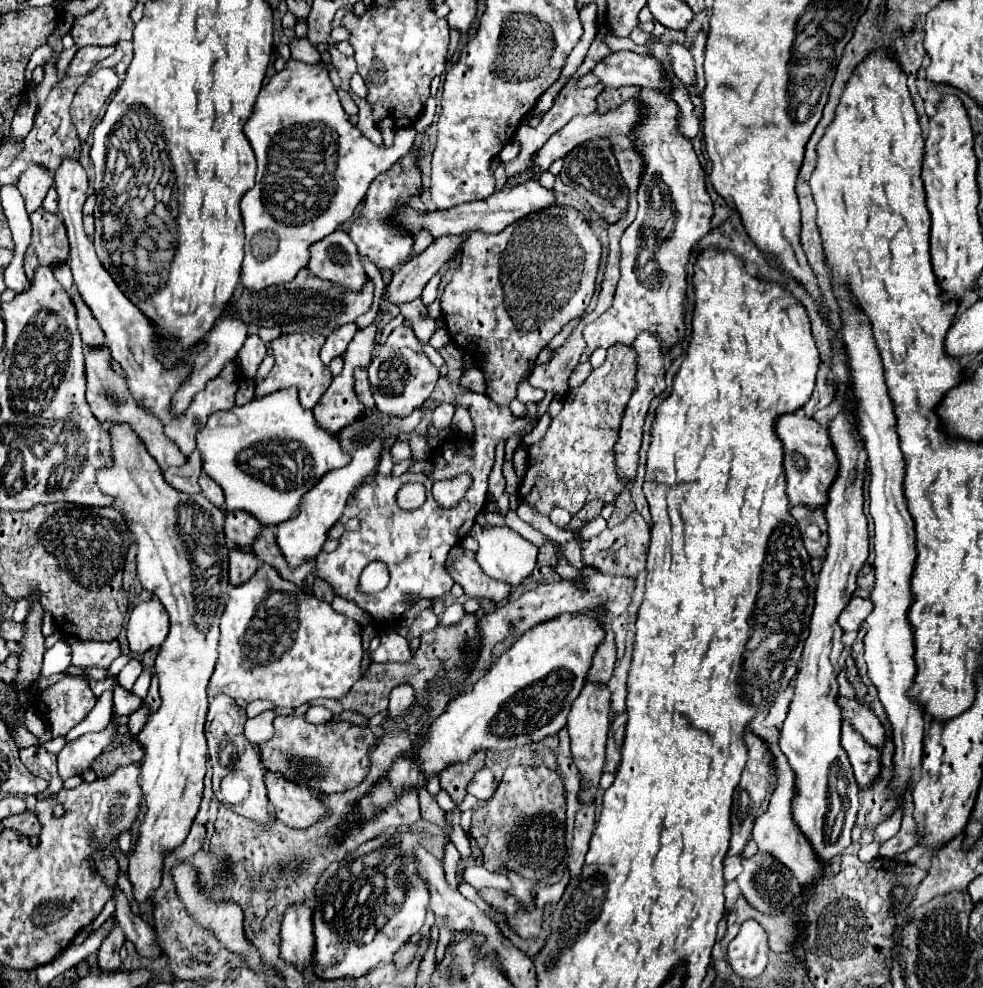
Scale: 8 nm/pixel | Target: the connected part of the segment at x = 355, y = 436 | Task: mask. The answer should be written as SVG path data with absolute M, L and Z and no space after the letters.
M372 409L368 411L368 415L358 417L354 423L346 425L342 431L336 433L338 443L342 445L342 451L348 453L352 457L352 461L342 467L342 469L334 469L334 473L326 473L326 477L322 477L322 481L318 481L318 485L314 485L314 489L310 489L310 493L306 493L306 497L302 497L302 509L298 509L298 515L292 517L290 521L284 521L282 525L278 525L278 545L288 561L290 567L300 565L304 559L316 557L322 551L322 545L326 541L326 533L328 529L338 521L338 517L344 511L344 505L348 501L348 497L352 495L354 489L358 489L364 479L368 475L372 475L380 463L382 457L382 415Z

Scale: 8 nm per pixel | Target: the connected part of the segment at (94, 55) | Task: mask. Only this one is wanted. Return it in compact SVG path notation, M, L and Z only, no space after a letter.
M82 47L78 49L78 53L74 55L72 63L68 65L68 75L86 75L90 73L98 61L106 59L108 55L112 55L116 51L116 47Z

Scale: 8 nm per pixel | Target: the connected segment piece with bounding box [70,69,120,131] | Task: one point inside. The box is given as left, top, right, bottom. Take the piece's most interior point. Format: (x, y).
(92, 94)

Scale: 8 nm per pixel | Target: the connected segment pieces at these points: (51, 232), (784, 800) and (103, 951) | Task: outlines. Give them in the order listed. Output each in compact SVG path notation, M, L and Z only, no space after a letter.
M38 209L30 215L32 221L32 243L26 249L24 269L28 279L32 279L34 269L38 265L56 265L66 261L68 257L68 237L62 219L56 213L48 213L46 209Z
M760 713L748 727L756 735L760 735L768 743L770 751L774 753L774 765L778 769L776 771L778 773L778 785L776 785L776 791L772 793L768 811L762 817L758 817L758 821L754 823L754 841L756 841L758 849L760 849L760 853L772 855L776 861L780 861L782 865L786 865L792 871L801 889L814 889L820 879L826 877L826 873L830 873L830 867L826 869L826 867L822 867L822 863L818 863L818 857L816 857L812 845L806 841L806 837L802 837L800 829L792 821L790 803L792 803L792 797L794 797L794 773L792 773L786 757L782 755L782 751L778 747L778 741L776 741L778 733L774 729L762 727L762 719L764 719L764 713Z
M114 927L112 933L104 939L102 947L98 949L98 967L102 971L116 971L120 967L120 955L118 951L122 949L126 937L120 927Z

